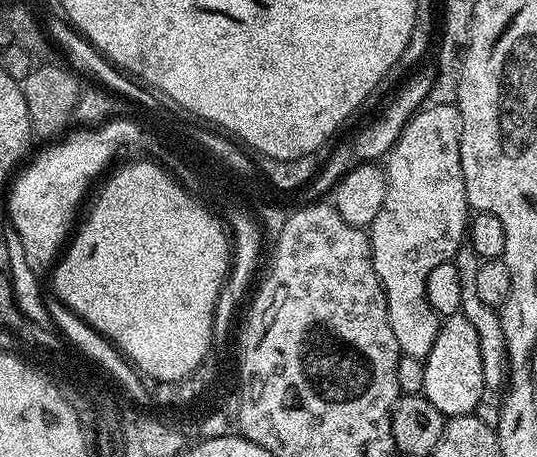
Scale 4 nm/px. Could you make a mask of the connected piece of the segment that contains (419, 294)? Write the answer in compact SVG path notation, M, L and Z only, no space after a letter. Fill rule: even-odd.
M428 104L412 114L395 145L385 154L387 190L385 199L377 211L377 219L373 219L369 226L371 258L379 286L385 291L389 327L393 327L397 347L404 357L426 359L429 351L433 351L441 317L435 313L429 299L426 298L426 280L435 267L452 260L459 246L465 241L469 224L469 206L465 179L461 171L459 132L462 129L461 115L455 105Z

